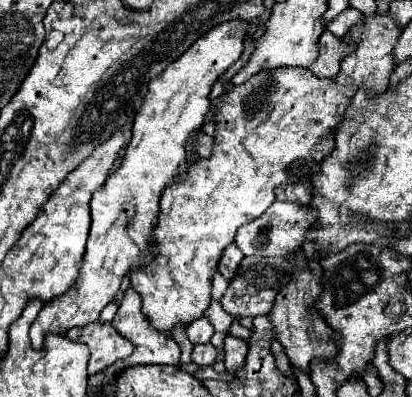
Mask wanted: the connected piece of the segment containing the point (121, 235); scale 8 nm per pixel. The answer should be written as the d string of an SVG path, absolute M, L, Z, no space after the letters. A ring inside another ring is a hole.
M241 18L211 28L185 54L181 54L181 58L171 62L159 78L149 82L143 108L133 122L133 136L125 158L107 178L105 188L91 198L91 230L77 286L73 286L65 298L53 298L53 302L41 308L29 330L33 350L45 346L47 334L65 334L71 328L95 322L101 310L119 292L125 274L149 266L153 260L149 236L153 236L161 192L181 178L179 168L189 162L191 154L189 140L201 130L211 112L211 86L239 60L247 32L249 22L243 22Z

